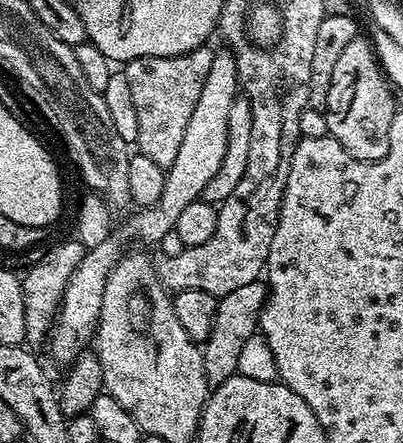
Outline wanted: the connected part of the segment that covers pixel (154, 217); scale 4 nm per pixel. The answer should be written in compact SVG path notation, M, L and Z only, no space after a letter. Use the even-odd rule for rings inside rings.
M227 49L214 50L214 61L210 65L210 74L206 77L205 84L202 85L202 93L198 97L198 105L194 105L194 114L190 116L190 122L186 125L186 134L182 137L182 146L178 148L178 154L174 157L174 165L166 168L164 184L162 185L162 197L152 207L139 208L135 212L137 215L130 216L128 223L122 224L121 227L119 224L112 234L106 237L106 241L102 241L102 245L94 245L87 248L81 263L78 265L78 269L74 269L74 273L66 285L66 293L62 297L60 314L56 316L56 326L53 327L50 336L52 355L58 362L64 363L63 365L71 365L76 360L77 355L85 350L84 342L87 339L89 342L96 324L100 321L102 293L106 293L108 274L116 268L121 257L134 244L144 245L140 243L152 243L152 245L159 245L162 237L166 237L166 233L176 230L178 216L185 211L186 205L190 205L195 199L203 196L207 183L214 178L214 173L218 173L218 168L222 166L222 161L226 158L226 141L230 137L230 109L234 106L234 101L241 94L241 91L238 69L236 68L232 52Z

